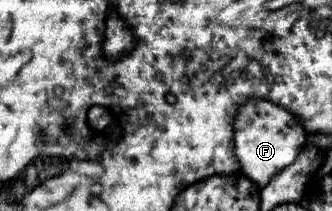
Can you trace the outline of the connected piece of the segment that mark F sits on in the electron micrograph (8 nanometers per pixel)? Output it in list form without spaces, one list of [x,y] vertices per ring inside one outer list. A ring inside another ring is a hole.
[[[248,98],[236,112],[234,120],[234,156],[240,162],[240,172],[264,188],[272,176],[290,166],[306,144],[306,134],[300,122],[282,106],[268,100]]]

